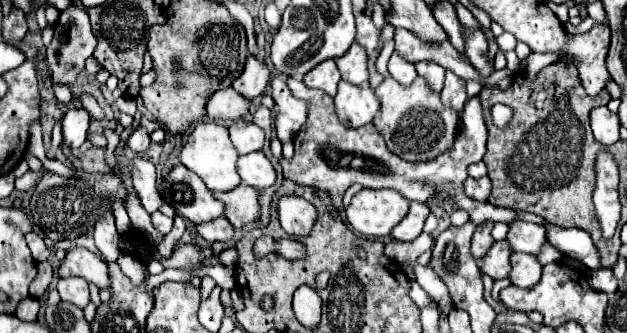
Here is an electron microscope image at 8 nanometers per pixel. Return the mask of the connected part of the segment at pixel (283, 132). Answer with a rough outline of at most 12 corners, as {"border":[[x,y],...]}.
{"border":[[282,76],[270,80],[276,132],[286,143],[302,128],[306,104],[290,96]]}

